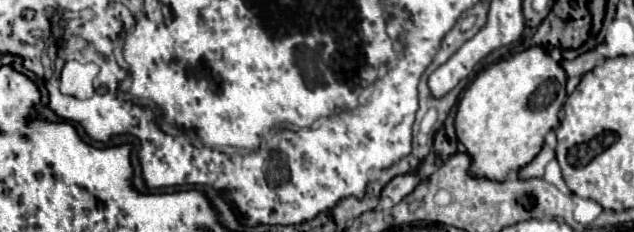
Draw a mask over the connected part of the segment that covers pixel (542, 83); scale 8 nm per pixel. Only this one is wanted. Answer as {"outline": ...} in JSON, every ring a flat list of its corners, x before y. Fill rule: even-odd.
{"outline":[[540,45,510,55,476,75,476,79,464,91,456,113,456,135,472,157,472,175,504,181,510,173,516,173,536,157,546,133,558,125,558,109,566,99,566,79,568,77,562,65,554,61]]}

